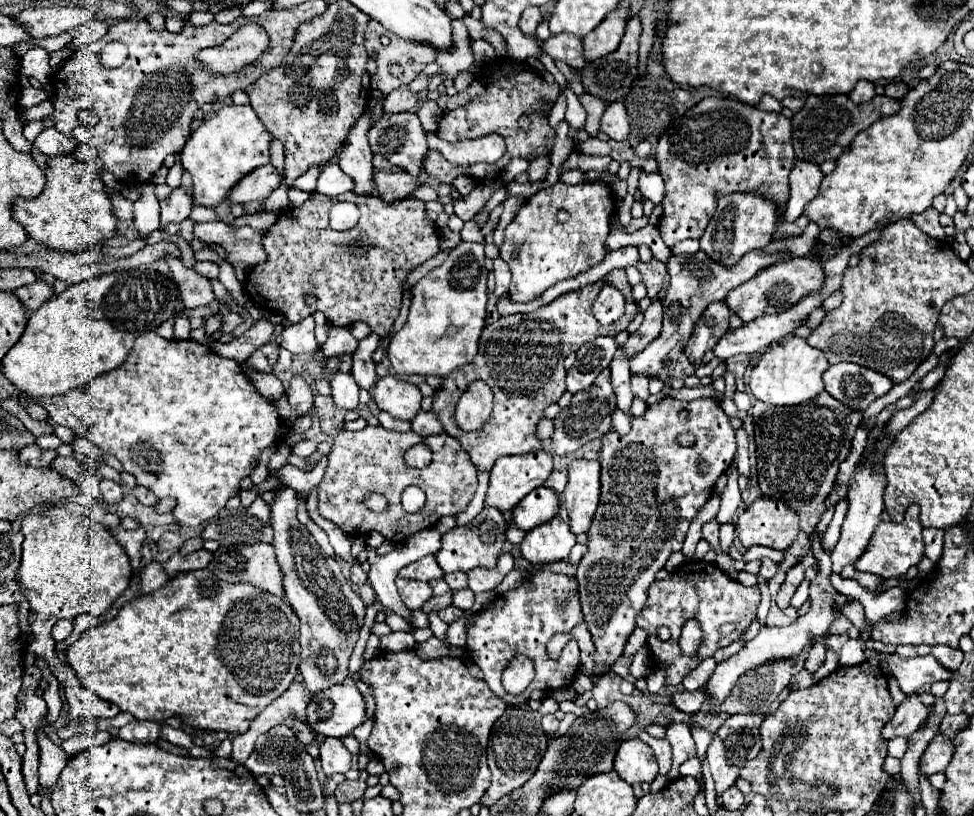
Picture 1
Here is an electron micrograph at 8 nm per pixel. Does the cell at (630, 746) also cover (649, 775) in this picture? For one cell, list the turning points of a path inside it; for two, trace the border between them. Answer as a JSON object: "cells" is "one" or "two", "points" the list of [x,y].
{"cells":"one","points":[[637,763]]}

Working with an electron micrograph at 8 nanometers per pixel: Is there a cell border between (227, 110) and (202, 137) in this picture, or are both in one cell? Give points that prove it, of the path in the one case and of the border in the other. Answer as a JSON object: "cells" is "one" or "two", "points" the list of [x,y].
{"cells":"one","points":[[222,130]]}

